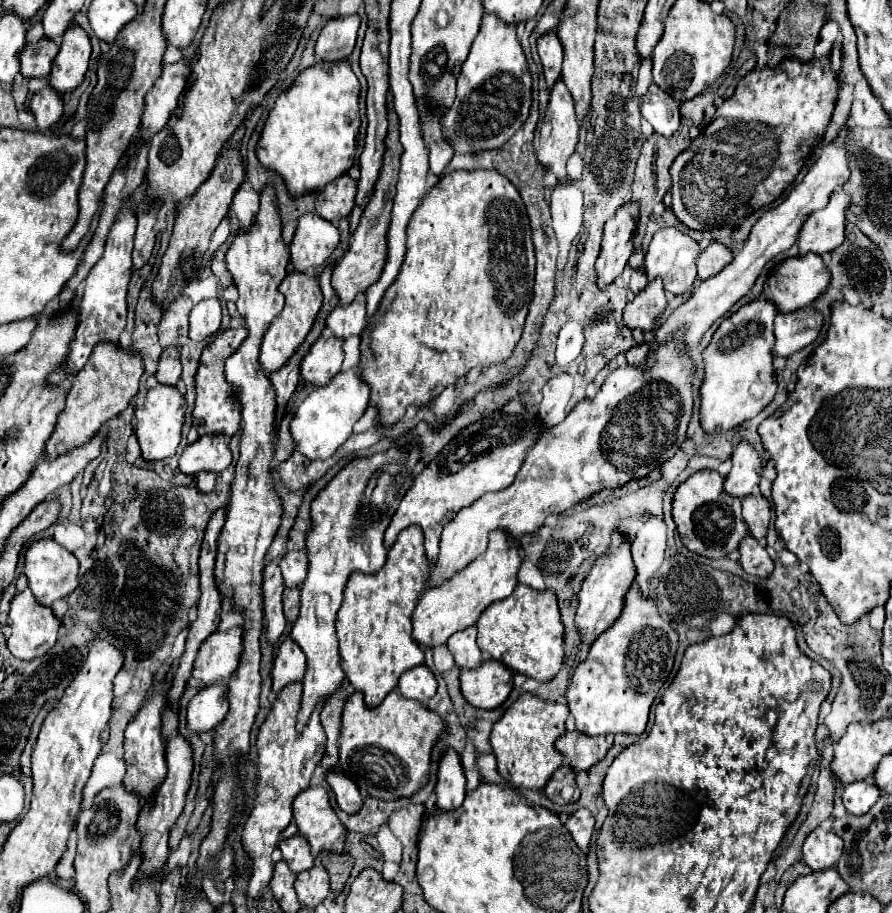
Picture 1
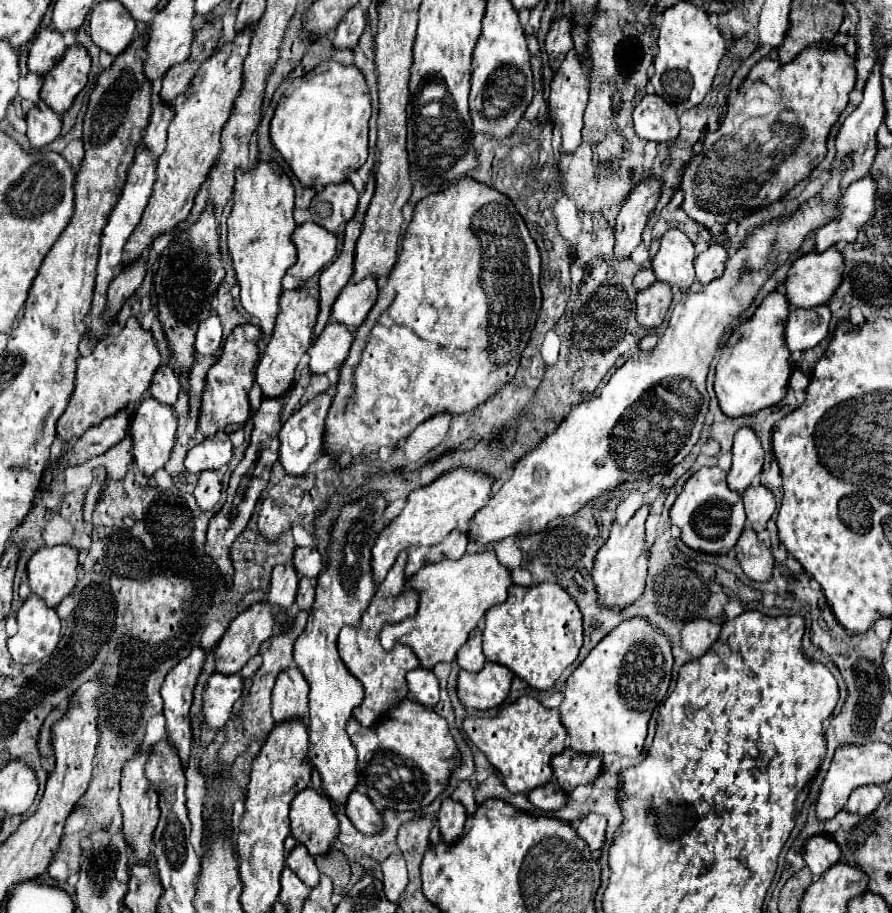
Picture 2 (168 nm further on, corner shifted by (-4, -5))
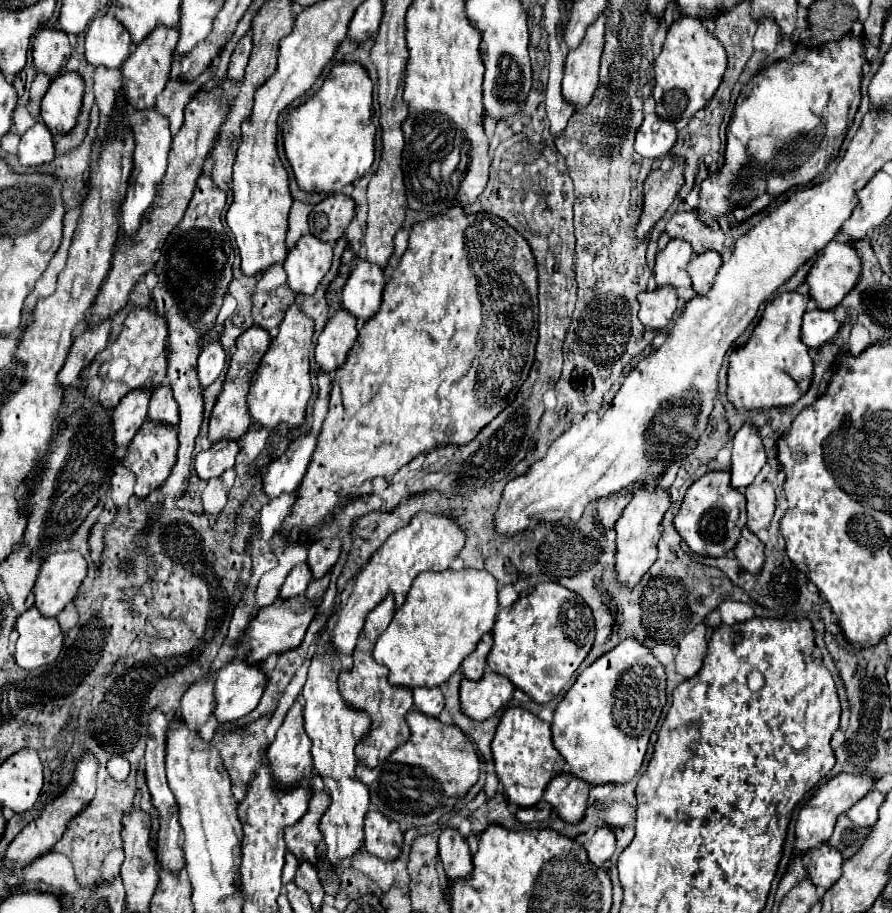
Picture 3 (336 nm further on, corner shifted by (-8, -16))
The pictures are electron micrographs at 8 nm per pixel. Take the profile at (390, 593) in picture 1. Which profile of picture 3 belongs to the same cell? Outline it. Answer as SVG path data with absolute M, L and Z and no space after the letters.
M387 596L377 608L373 608L367 618L365 618L365 626L359 634L357 646L353 650L353 668L349 672L343 672L339 676L339 692L345 700L345 704L349 704L355 710L363 710L369 714L371 718L371 732L369 738L357 746L357 758L361 760L363 766L367 768L375 768L381 762L387 760L387 756L391 752L395 752L395 748L399 748L407 738L409 738L409 726L405 722L405 714L413 708L413 696L409 688L399 688L399 686L391 686L387 682L387 668L377 664L371 656L375 640L383 634L383 630L389 626L391 618L395 612L395 600L391 596Z

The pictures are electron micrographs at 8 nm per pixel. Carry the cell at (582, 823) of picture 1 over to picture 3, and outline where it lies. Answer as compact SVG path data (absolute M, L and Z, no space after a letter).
M601 826L593 832L593 836L589 840L585 840L585 850L587 850L587 856L589 860L595 864L595 866L601 866L603 862L607 862L613 852L615 852L615 834L611 828L607 826Z

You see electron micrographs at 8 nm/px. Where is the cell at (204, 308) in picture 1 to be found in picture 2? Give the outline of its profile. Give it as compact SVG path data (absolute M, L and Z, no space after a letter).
M213 313L211 317L207 317L207 321L203 321L203 325L199 325L195 351L201 355L213 355L221 347L221 341L223 341L223 327L219 315Z

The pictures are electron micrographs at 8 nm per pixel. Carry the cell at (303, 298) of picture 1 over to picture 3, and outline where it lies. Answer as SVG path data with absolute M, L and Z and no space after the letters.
M289 306L285 310L285 318L279 326L277 338L271 340L271 346L267 354L263 356L253 380L251 380L251 390L247 394L247 406L253 422L267 430L277 430L281 424L287 424L289 430L299 428L305 422L305 410L307 402L311 398L311 376L309 376L309 356L311 356L311 338L313 338L313 320L307 318L297 306Z

